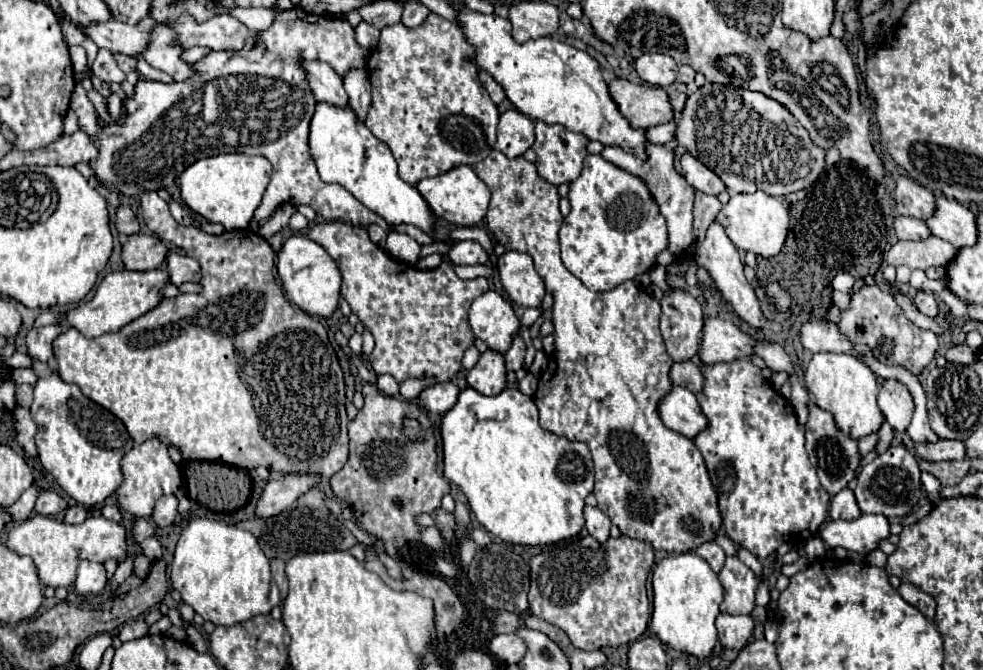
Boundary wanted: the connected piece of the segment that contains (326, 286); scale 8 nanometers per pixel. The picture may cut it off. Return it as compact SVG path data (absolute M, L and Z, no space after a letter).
M302 234L290 236L276 254L276 270L288 300L300 306L304 312L316 316L330 316L336 310L342 278L336 268L336 262L326 254L320 244L308 240Z

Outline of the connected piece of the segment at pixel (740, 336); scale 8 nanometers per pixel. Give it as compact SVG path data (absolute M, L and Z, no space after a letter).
M706 318L702 328L702 346L698 348L698 358L704 364L748 358L752 354L752 348L754 348L752 338L744 334L734 322Z

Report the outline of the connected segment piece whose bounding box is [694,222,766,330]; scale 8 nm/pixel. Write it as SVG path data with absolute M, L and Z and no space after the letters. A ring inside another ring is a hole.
M716 222L710 224L704 242L698 244L696 250L694 250L694 260L696 260L698 266L702 266L702 268L708 270L708 274L712 276L712 280L714 280L716 288L720 290L722 298L732 304L734 312L736 312L744 322L748 322L750 326L754 326L754 328L758 328L758 330L764 328L766 318L764 318L762 312L760 312L760 304L758 304L758 298L756 298L756 294L754 294L754 286L744 278L742 260L740 260L740 256L738 256L738 248L730 242L730 238L724 234L724 228L722 228L720 224L716 224Z

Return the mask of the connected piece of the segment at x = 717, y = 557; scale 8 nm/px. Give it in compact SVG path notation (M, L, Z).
M706 542L706 544L698 546L698 548L696 548L696 554L702 556L702 558L710 564L710 568L712 568L714 572L720 572L722 566L724 566L724 560L726 560L724 550L722 550L716 542Z

